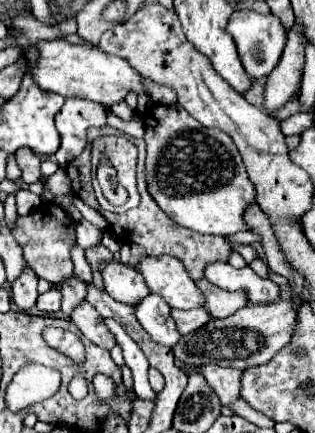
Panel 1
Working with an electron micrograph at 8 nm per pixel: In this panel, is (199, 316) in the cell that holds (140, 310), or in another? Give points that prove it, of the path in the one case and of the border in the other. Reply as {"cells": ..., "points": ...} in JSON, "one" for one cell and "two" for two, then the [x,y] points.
{"cells":"two","points":[[173,309],[171,311],[172,318],[174,319],[174,322],[178,327],[178,332],[180,332],[181,335]]}

